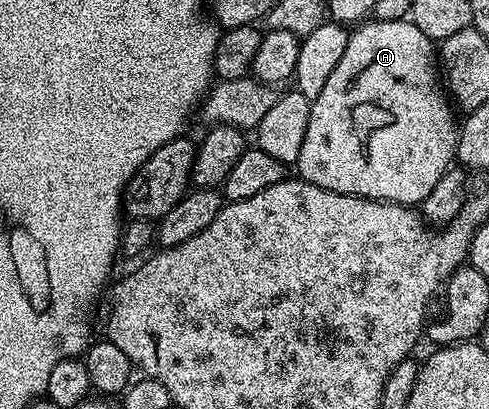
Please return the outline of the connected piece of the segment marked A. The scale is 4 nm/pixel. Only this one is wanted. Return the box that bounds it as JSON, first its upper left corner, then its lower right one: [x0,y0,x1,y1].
[295,18,459,206]

